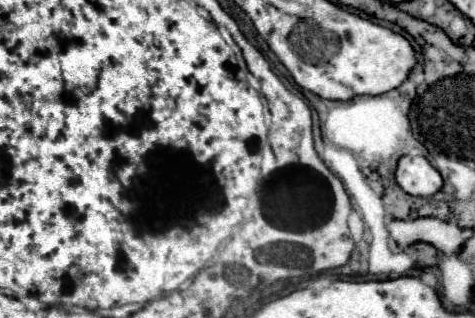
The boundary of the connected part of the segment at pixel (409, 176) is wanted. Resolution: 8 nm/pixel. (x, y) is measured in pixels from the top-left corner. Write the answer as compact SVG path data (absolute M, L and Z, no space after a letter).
M402 156L396 168L398 186L410 196L434 196L442 188L442 176L424 156Z

